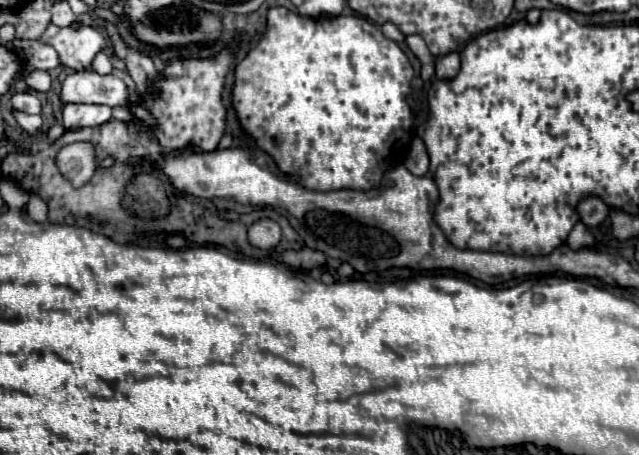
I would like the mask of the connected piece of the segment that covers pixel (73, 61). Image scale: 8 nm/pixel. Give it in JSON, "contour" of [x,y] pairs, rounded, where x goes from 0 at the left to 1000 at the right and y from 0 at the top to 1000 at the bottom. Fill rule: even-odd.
{"contour":[[[77,53],[61,88],[83,101],[92,119],[95,141],[114,154],[142,149],[149,119],[167,105],[164,70],[146,57],[130,57],[117,66],[117,62],[92,62],[86,53]]]}

